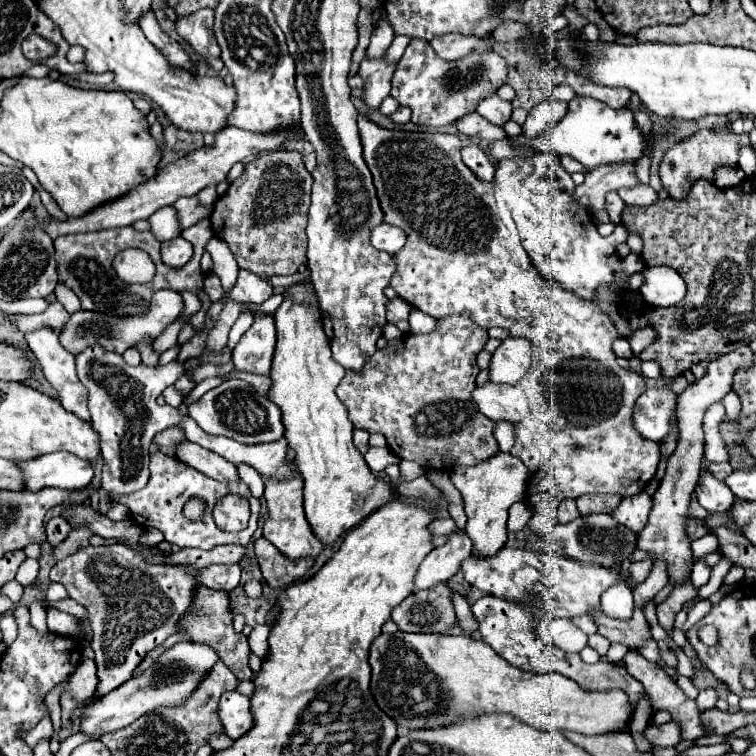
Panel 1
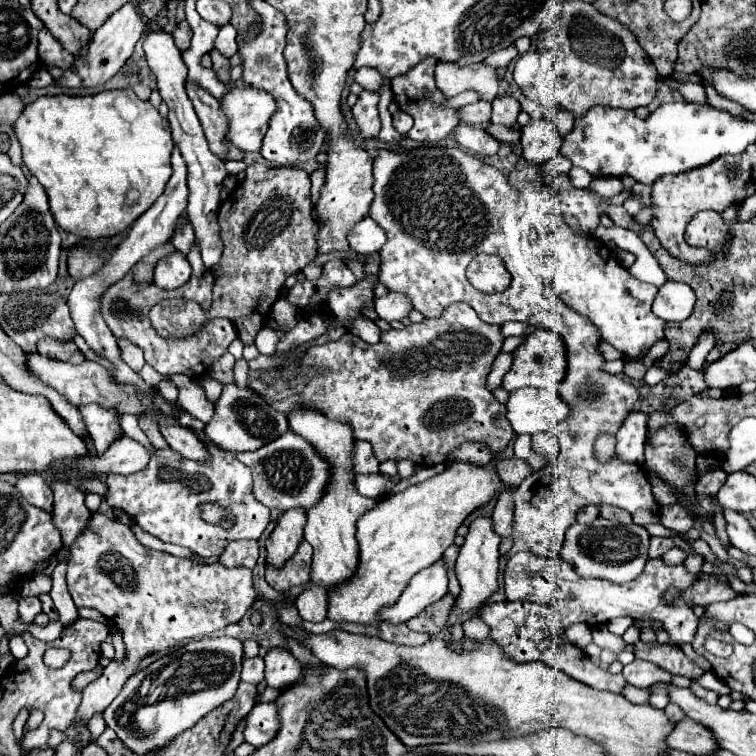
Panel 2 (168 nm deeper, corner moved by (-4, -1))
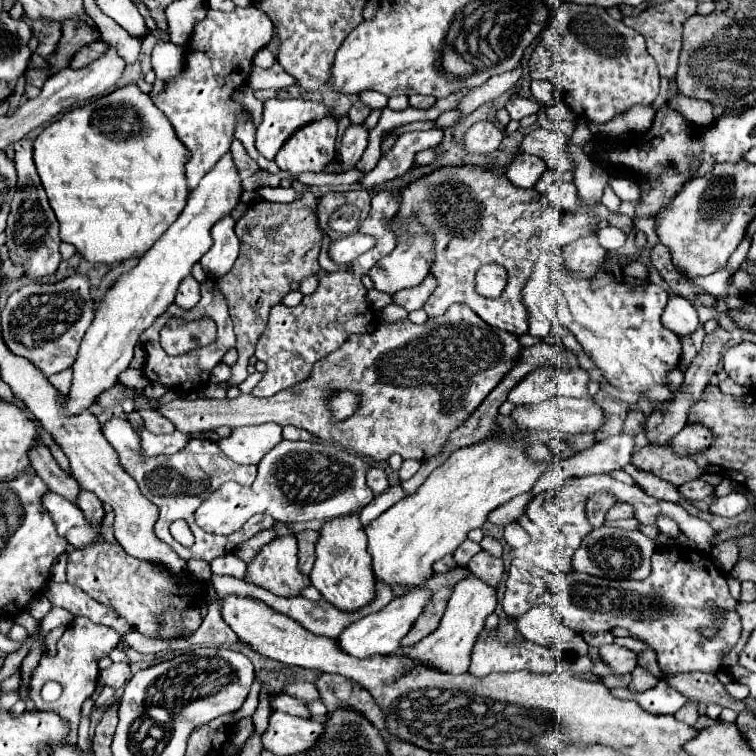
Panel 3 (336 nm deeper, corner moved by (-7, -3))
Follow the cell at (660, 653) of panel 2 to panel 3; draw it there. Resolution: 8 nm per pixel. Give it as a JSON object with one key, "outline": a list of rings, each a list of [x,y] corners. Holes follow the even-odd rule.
{"outline":[[[700,671],[684,673],[684,675],[668,675],[668,673],[662,673],[662,675],[664,675],[664,681],[672,685],[676,691],[680,691],[686,699],[696,699],[700,703],[718,703],[722,707],[734,709],[736,713],[746,709],[742,701],[736,701],[726,693],[724,685],[718,681],[716,675],[710,675],[710,673],[704,675]]]}

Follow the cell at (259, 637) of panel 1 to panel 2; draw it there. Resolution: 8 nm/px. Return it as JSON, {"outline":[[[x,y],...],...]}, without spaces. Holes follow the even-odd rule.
{"outline":[[[271,649],[265,655],[265,681],[275,689],[293,687],[303,681],[301,663],[283,649]]]}

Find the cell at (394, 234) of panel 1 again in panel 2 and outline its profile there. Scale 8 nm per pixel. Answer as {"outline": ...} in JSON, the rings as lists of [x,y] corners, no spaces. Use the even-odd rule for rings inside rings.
{"outline":[[[363,217],[347,231],[347,243],[357,255],[369,255],[385,245],[385,233],[381,233],[381,227],[371,217]]]}

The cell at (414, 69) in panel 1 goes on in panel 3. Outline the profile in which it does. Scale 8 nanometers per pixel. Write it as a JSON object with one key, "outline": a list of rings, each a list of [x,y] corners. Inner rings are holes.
{"outline":[[[442,129],[402,133],[398,137],[396,145],[390,149],[390,153],[380,157],[378,165],[362,179],[362,185],[364,187],[374,187],[374,185],[378,185],[382,181],[388,181],[388,179],[404,175],[410,169],[412,157],[414,157],[416,151],[432,149],[438,143],[442,143],[442,139],[444,139],[444,131]]]}

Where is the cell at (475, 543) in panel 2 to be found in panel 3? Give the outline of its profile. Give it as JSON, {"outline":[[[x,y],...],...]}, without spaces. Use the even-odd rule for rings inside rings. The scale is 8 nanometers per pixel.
{"outline":[[[470,573],[468,577],[464,577],[464,581],[456,583],[454,593],[448,601],[448,609],[440,621],[440,627],[424,637],[420,643],[416,643],[412,649],[404,649],[400,653],[412,657],[412,659],[420,659],[422,663],[428,663],[440,671],[448,671],[448,673],[464,673],[468,671],[470,665],[470,651],[472,645],[478,637],[478,633],[484,629],[484,619],[494,613],[498,603],[496,597],[496,589],[488,583],[484,583],[482,579],[478,579],[474,573]]]}

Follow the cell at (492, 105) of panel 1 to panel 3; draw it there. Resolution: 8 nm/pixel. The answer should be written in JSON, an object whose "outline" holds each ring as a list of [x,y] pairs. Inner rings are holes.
{"outline":[[[512,97],[508,103],[506,103],[506,111],[510,113],[512,119],[520,121],[522,117],[526,115],[532,115],[532,113],[538,113],[538,103],[530,101],[530,99],[522,99],[522,97]]]}

